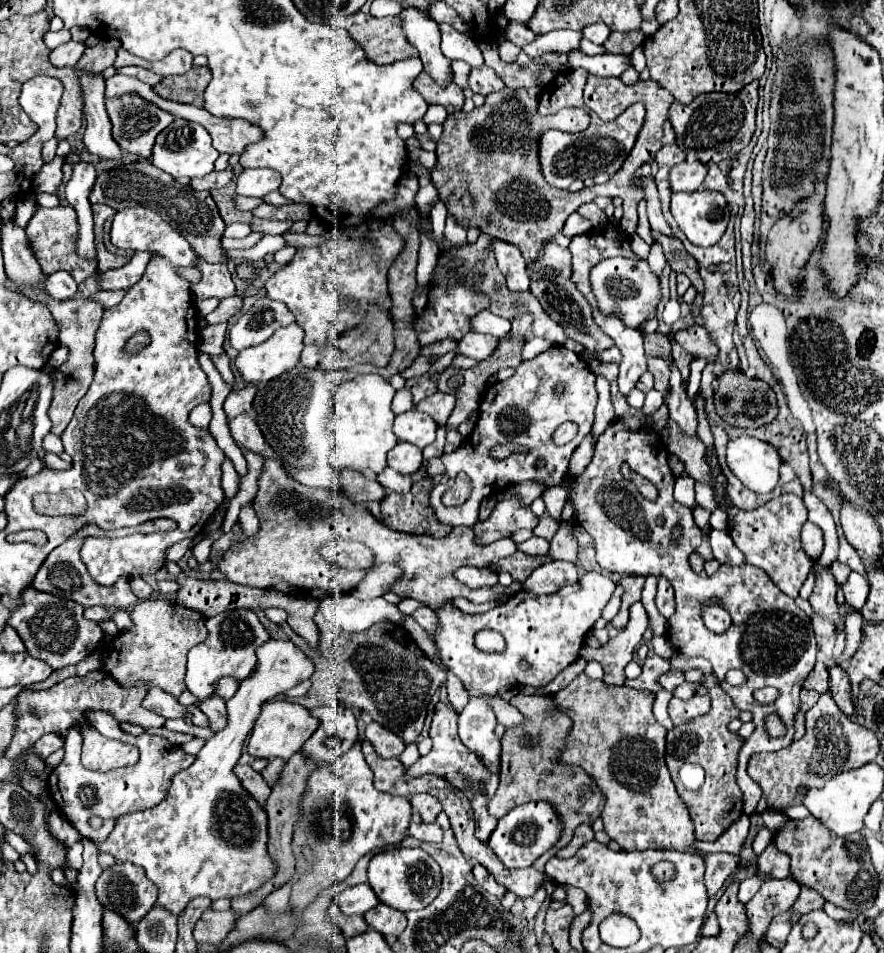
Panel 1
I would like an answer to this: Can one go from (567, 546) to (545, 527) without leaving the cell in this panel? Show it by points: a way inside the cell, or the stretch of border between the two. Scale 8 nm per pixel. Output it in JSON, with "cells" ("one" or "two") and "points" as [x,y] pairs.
{"cells":"two","points":[[549,542],[554,538],[554,535],[557,534],[557,532],[559,531],[559,521]]}

